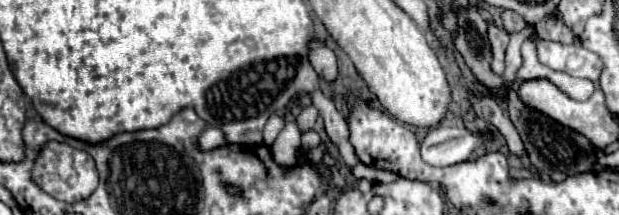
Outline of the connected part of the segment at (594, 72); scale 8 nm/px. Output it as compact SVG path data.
M533 32L531 38L537 42L537 56L541 64L575 78L589 78L595 84L599 82L603 62L597 58L597 54L585 50L579 44L565 46L561 42L545 42L537 38L537 32Z

